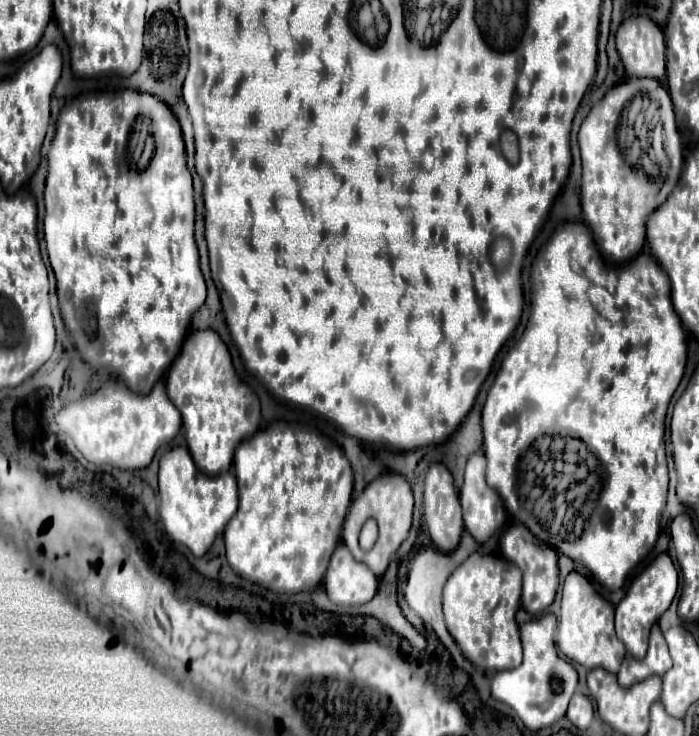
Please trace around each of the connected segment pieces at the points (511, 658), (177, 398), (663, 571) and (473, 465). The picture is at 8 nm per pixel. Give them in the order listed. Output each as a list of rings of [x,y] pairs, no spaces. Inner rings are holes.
[[[472,554],[460,564],[444,586],[444,618],[448,632],[460,646],[466,660],[482,670],[518,668],[522,660],[520,632],[516,610],[520,608],[522,572],[516,564],[496,558]]]
[[[200,330],[188,336],[168,372],[166,390],[172,404],[176,404],[182,414],[186,444],[194,464],[204,474],[226,472],[236,446],[258,430],[261,406],[252,388],[236,374],[230,352],[214,330]]]
[[[660,554],[628,588],[622,602],[616,606],[616,634],[624,642],[626,650],[634,658],[644,658],[648,648],[650,628],[658,622],[658,618],[670,608],[678,590],[678,570],[674,568],[668,554]]]
[[[482,452],[468,458],[464,486],[460,490],[460,504],[464,512],[464,526],[478,544],[484,544],[492,534],[504,528],[506,510],[500,496],[488,488],[484,480],[486,460]]]

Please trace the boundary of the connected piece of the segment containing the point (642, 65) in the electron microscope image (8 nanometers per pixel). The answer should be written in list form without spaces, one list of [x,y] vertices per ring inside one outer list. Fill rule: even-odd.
[[[648,16],[626,18],[616,32],[616,50],[630,78],[664,78],[666,44],[662,30]]]

